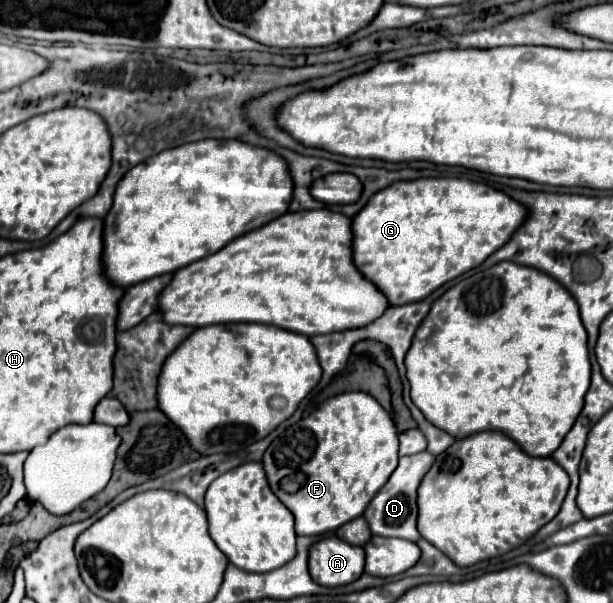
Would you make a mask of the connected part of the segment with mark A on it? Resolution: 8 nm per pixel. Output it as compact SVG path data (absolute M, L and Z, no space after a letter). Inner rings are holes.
M324 537L310 547L308 567L318 585L348 585L364 573L364 549L338 537Z

